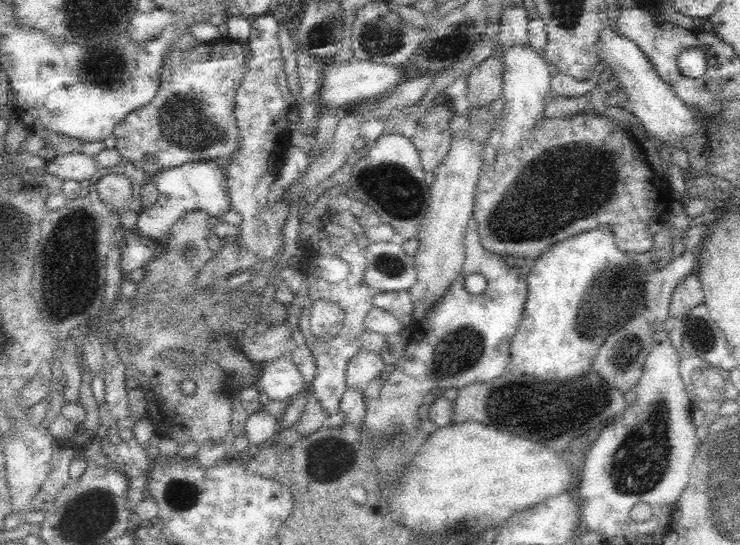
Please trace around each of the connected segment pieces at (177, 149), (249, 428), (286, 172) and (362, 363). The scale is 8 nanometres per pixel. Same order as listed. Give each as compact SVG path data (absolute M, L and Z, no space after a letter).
M222 36L214 42L198 43L189 51L181 51L177 47L166 50L164 64L160 68L161 86L152 102L128 113L113 130L116 151L120 152L120 155L137 169L142 168L147 175L157 174L186 162L203 162L220 157L232 158L242 146L241 130L238 128L233 110L234 96L247 67L246 58L247 47L244 42L236 42Z
M264 408L249 415L244 436L249 442L249 453L268 445L277 436L276 425L280 424L276 418L264 411Z
M290 146L282 160L284 160L284 164L282 164L282 168L276 174L276 178L274 178L274 182L272 182L268 192L268 203L270 203L270 206L277 201L283 200L283 194L286 190L298 180L312 162L308 154L298 148L298 146Z
M360 350L347 366L347 386L365 388L371 380L379 376L385 366L383 358L377 352Z

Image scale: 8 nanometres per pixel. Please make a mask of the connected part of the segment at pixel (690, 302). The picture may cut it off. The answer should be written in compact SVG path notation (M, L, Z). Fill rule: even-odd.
M696 271L690 276L686 276L680 284L676 286L670 298L669 316L673 320L683 318L689 310L703 303L704 294L702 284Z

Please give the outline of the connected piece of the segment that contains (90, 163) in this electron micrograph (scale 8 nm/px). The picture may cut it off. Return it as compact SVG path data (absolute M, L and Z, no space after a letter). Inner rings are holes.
M77 151L51 157L51 160L46 162L44 172L40 171L38 175L49 173L63 181L81 183L85 180L90 181L98 170L99 166L94 157Z

